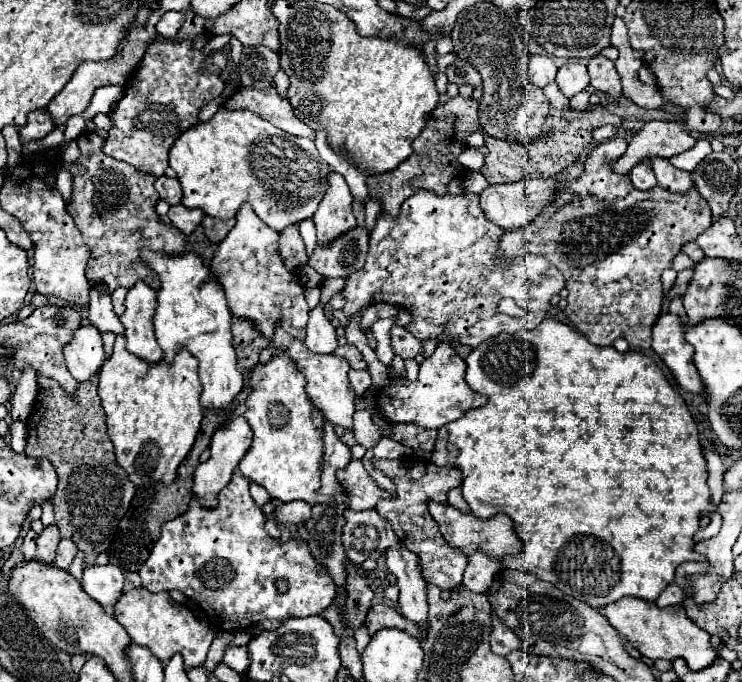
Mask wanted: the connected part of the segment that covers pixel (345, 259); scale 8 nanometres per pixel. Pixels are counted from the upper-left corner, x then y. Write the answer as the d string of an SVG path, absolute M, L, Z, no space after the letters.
M357 225L345 237L339 237L335 245L327 245L327 249L315 249L307 265L311 265L321 277L345 277L355 269L363 267L369 249L369 235L365 227Z

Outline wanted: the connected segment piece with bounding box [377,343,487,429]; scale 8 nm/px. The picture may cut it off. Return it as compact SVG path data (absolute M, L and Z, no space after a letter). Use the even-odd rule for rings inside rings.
M439 343L435 353L421 363L419 379L415 383L397 379L389 383L377 397L379 413L391 423L415 423L427 429L439 429L445 423L461 417L465 411L473 407L483 407L487 403L485 395L475 393L465 383L465 359L457 357L455 349L447 343Z

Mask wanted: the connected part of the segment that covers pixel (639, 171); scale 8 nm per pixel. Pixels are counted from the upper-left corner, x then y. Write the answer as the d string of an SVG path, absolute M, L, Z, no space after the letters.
M639 163L629 171L629 179L637 189L651 189L657 185L653 169L647 163Z

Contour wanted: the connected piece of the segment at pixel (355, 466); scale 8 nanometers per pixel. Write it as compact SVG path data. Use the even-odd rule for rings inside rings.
M349 461L343 471L337 471L337 481L349 495L349 507L353 511L375 509L381 499L389 499L391 495L375 485L375 481L367 475L363 461Z

